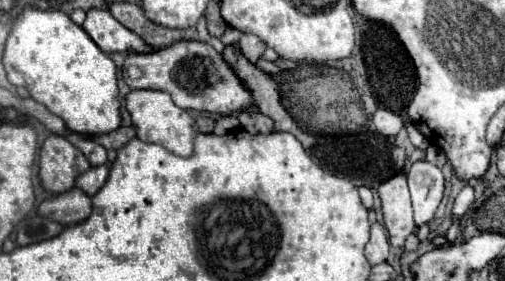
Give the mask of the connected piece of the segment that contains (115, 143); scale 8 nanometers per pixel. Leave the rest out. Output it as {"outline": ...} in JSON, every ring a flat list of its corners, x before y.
{"outline":[[119,127,111,133,103,133,103,135,85,135,87,139,103,145,105,149,119,149,123,147,129,139,135,137,135,129,133,127]]}

